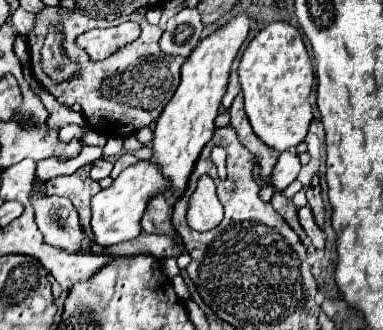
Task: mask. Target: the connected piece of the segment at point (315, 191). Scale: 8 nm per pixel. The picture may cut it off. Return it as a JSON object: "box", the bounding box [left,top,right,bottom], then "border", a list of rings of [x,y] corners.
{"box":[307,176,325,228],"border":[[[319,176],[313,178],[313,182],[309,184],[309,190],[307,190],[307,202],[309,202],[309,208],[315,216],[315,222],[319,224],[319,228],[323,228],[323,222],[325,222],[325,208],[323,208],[323,200],[321,200],[321,188],[319,188]]]}

